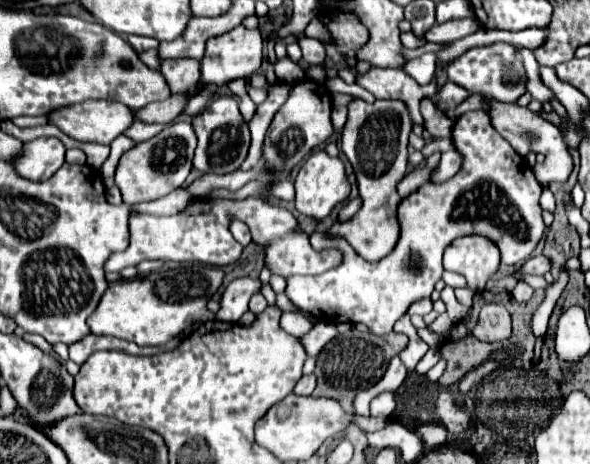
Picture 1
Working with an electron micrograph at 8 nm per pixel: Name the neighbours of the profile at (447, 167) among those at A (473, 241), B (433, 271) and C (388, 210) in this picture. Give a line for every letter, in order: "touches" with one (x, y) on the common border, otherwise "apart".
A: apart
B: touches (456, 172)
C: apart

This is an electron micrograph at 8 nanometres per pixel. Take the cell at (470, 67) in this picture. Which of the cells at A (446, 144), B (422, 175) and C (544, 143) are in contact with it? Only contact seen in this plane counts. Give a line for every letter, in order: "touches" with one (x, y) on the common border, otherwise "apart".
A: apart
B: apart
C: touches (500, 100)

